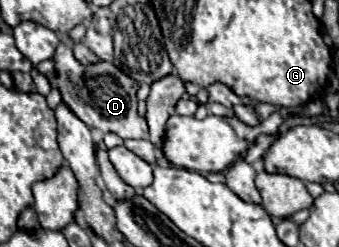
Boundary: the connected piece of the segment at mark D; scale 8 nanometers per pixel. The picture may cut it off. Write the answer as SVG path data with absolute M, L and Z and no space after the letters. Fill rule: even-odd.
M59 43L53 55L55 67L53 73L47 75L51 87L61 91L63 103L89 127L101 129L103 133L117 133L123 139L149 139L147 121L137 113L137 89L139 83L123 73L119 67L109 61L97 61L89 65L81 65L75 61L69 45ZM93 97L93 105L91 105Z

